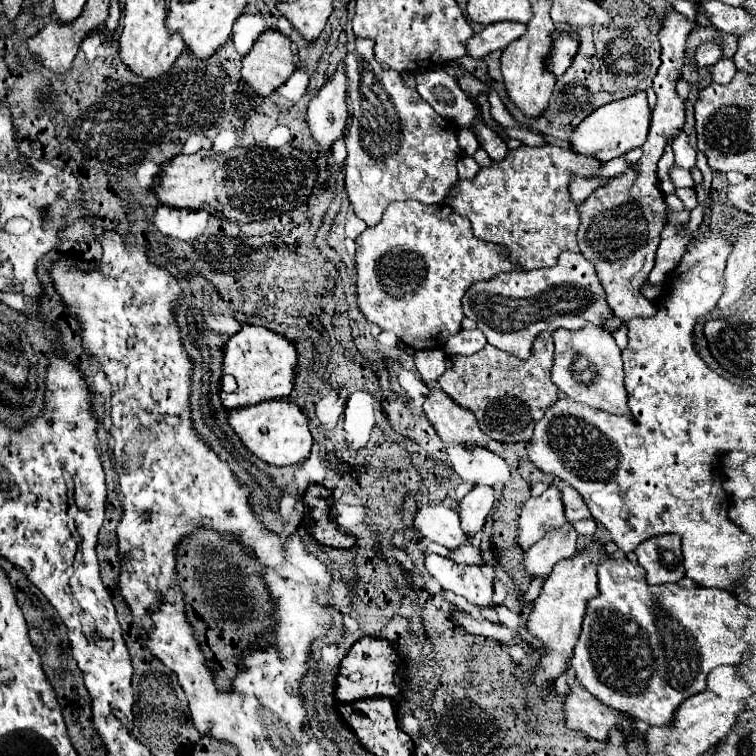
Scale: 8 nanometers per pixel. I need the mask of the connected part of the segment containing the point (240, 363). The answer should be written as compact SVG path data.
M243 326L237 334L229 338L223 346L223 366L221 374L231 374L237 380L237 390L231 394L221 394L221 404L225 410L253 406L265 400L287 398L295 382L297 352L287 338L263 326Z

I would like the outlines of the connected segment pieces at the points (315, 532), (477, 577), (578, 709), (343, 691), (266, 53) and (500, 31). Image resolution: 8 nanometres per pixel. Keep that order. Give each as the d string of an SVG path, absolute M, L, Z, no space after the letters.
M311 484L303 494L303 506L303 526L319 544L333 548L351 548L355 544L355 538L345 536L329 516L331 490Z
M425 554L425 568L441 584L443 590L463 596L467 602L471 602L475 606L493 606L493 600L491 600L493 598L493 578L485 576L481 566L461 566L461 564L455 564L453 560L449 560L447 556Z
M579 680L569 686L569 692L563 702L565 726L575 732L583 732L593 740L607 740L611 730L623 730L623 724L629 722L629 728L635 728L635 718L601 704L591 692L581 688Z
M369 636L357 640L353 648L349 648L345 660L341 660L341 668L337 674L337 688L333 688L333 696L337 696L337 702L343 704L373 698L373 696L397 698L397 694L401 694L403 690L401 678L397 676L399 660L401 656L397 650L393 650L389 640L369 638Z
M267 30L257 38L253 48L243 58L241 78L259 96L269 96L293 72L291 40L277 30Z
M495 22L495 24L489 24L489 26L485 26L481 32L473 34L465 42L467 56L471 56L475 60L485 58L487 54L491 54L495 50L503 50L505 46L509 46L523 32L525 32L525 24L519 24L519 22Z

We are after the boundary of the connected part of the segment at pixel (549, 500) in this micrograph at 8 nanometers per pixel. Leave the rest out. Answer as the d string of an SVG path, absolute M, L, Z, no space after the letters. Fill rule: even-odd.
M549 486L541 496L529 498L519 516L517 546L527 552L537 540L565 524L563 502L557 486Z

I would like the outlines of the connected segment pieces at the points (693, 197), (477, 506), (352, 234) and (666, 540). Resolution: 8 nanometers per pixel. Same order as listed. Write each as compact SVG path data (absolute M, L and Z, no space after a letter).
M677 188L677 198L685 204L685 208L691 212L693 208L697 208L697 204L699 204L699 200L697 200L697 192L695 192L695 188Z
M475 486L461 502L459 502L459 518L465 536L475 536L483 524L487 514L491 512L495 502L495 490L491 486Z
M349 212L347 218L345 218L345 234L347 234L347 238L355 240L363 230L365 230L365 224L353 212Z
M677 534L653 536L635 548L639 564L647 570L649 584L679 582L685 576L681 538Z

